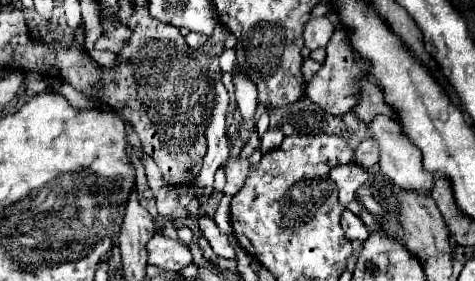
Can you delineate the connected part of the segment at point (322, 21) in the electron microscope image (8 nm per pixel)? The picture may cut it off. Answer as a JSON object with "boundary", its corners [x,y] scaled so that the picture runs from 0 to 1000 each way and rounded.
{"boundary":[[[669,60],[669,68],[653,68],[640,96],[640,160],[657,181],[669,167],[686,167],[686,153],[695,146],[699,117],[703,117],[703,89],[691,60]]]}

